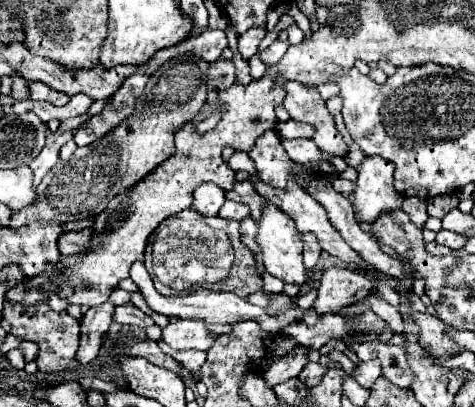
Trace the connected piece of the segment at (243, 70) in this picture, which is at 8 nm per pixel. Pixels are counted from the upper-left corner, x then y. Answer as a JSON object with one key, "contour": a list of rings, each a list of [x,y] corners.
{"contour":[[[235,53],[232,59],[236,67],[236,83],[248,85],[252,81],[248,62],[242,60],[243,58],[239,53]]]}

